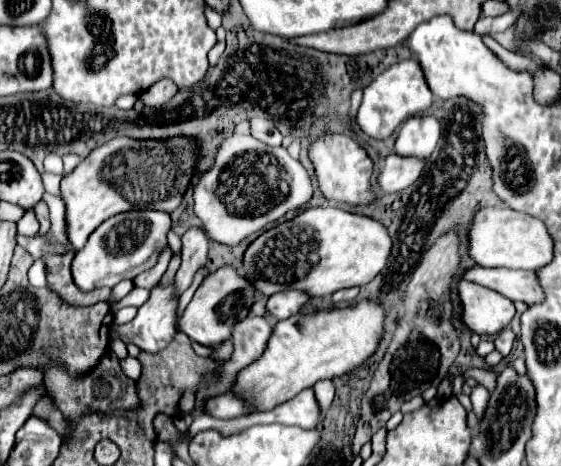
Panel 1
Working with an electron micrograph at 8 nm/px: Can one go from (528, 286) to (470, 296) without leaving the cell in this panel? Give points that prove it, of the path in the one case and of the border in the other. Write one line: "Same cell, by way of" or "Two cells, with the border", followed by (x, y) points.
Two cells, with the border (462, 280), (480, 284), (485, 288), (491, 288), (491, 290), (500, 292), (503, 296), (514, 302)

